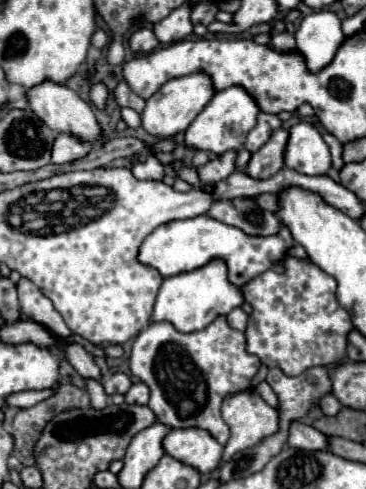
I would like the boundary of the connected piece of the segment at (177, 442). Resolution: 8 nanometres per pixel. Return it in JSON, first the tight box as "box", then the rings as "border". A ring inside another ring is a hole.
{"box":[163,429,223,473],"border":[[[171,429],[163,449],[173,459],[195,467],[199,473],[211,473],[221,463],[223,445],[203,429]]]}

